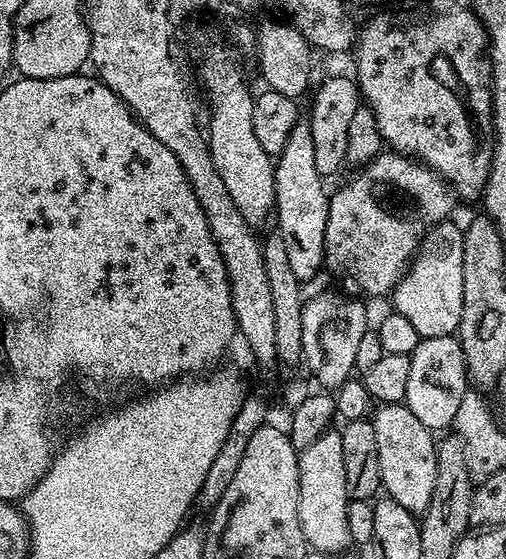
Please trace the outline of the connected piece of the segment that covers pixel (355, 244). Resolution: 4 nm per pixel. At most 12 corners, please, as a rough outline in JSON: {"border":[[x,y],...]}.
{"border":[[383,151],[329,198],[325,259],[392,294],[454,216],[436,170]]}

